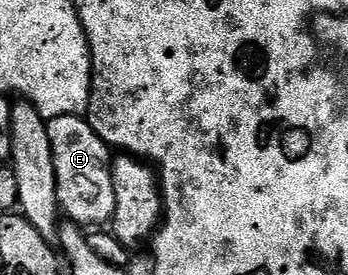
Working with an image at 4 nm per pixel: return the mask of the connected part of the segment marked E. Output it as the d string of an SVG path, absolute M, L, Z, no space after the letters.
M63 115L48 118L51 151L55 159L55 179L57 194L61 204L61 212L68 220L77 222L82 227L105 227L110 224L115 215L115 183L113 182L113 161L110 146L91 128L84 116Z

